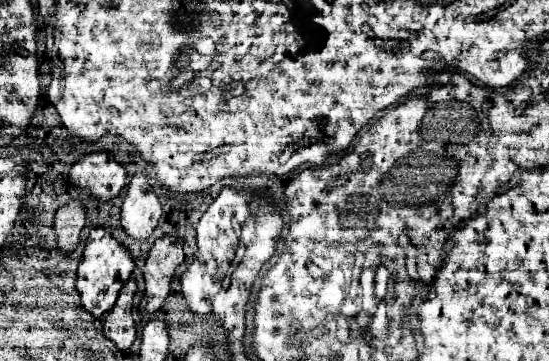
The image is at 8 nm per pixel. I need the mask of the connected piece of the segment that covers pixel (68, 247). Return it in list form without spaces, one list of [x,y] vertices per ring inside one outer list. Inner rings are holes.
[[[70,201],[68,205],[60,207],[54,217],[54,231],[58,249],[62,253],[72,253],[78,247],[80,231],[86,223],[86,211],[80,201]]]

